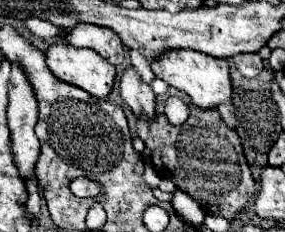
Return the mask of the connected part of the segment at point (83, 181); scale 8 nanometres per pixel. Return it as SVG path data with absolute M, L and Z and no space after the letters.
M75 178L75 180L71 180L69 188L79 198L97 198L97 196L103 194L101 184L99 182L93 182L89 178Z

